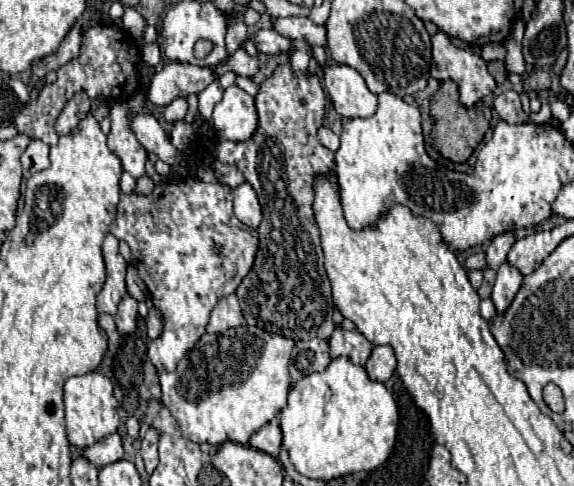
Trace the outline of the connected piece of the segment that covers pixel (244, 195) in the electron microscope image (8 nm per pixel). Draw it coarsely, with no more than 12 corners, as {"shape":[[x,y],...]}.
{"shape":[[249,183],[233,189],[235,215],[257,229],[261,205]]}

